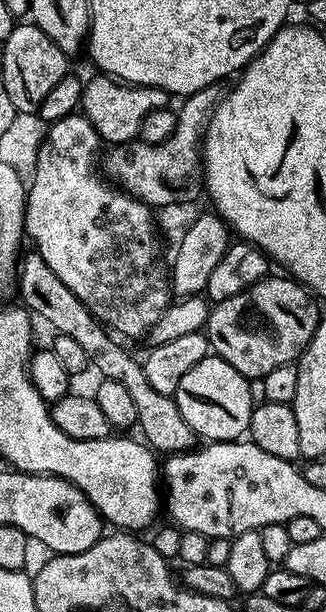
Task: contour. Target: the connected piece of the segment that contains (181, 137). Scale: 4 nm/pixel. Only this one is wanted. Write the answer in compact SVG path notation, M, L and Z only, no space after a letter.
M211 84L191 96L183 97L181 104L184 105L178 108L174 134L170 134L166 142L133 142L109 147L102 160L103 171L134 199L141 200L156 210L168 208L171 204L188 204L191 200L198 199L205 191L202 159L204 131L208 128L212 111L221 99L220 84Z

